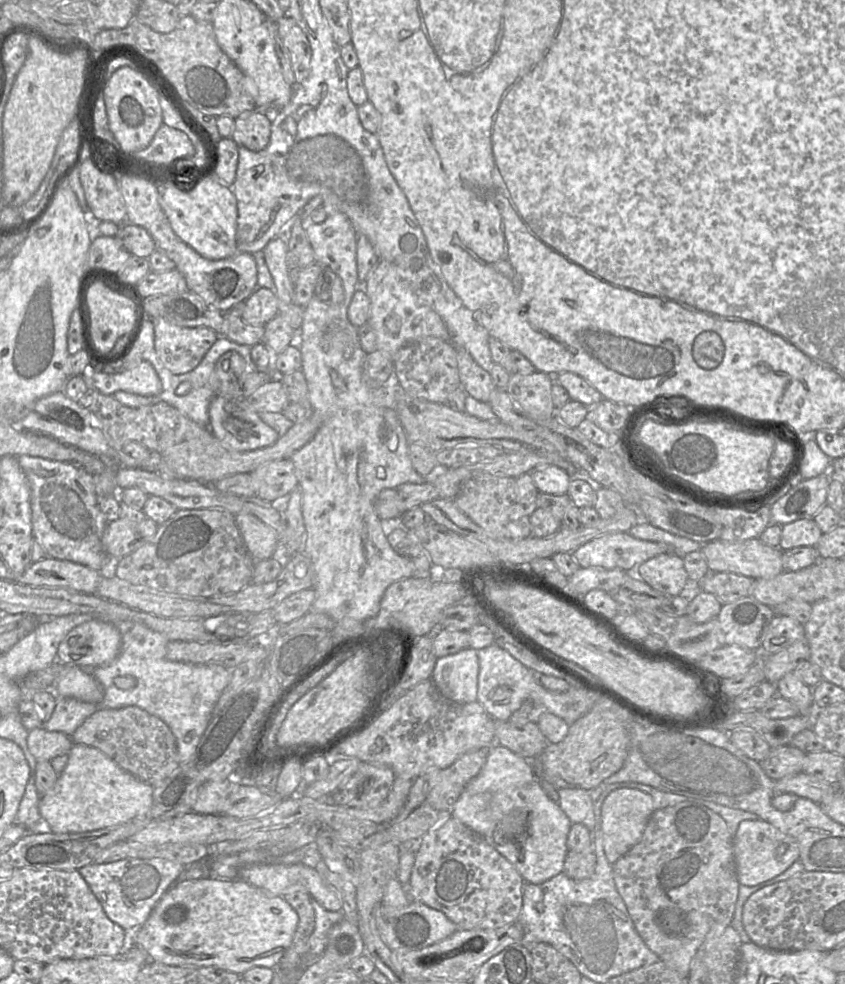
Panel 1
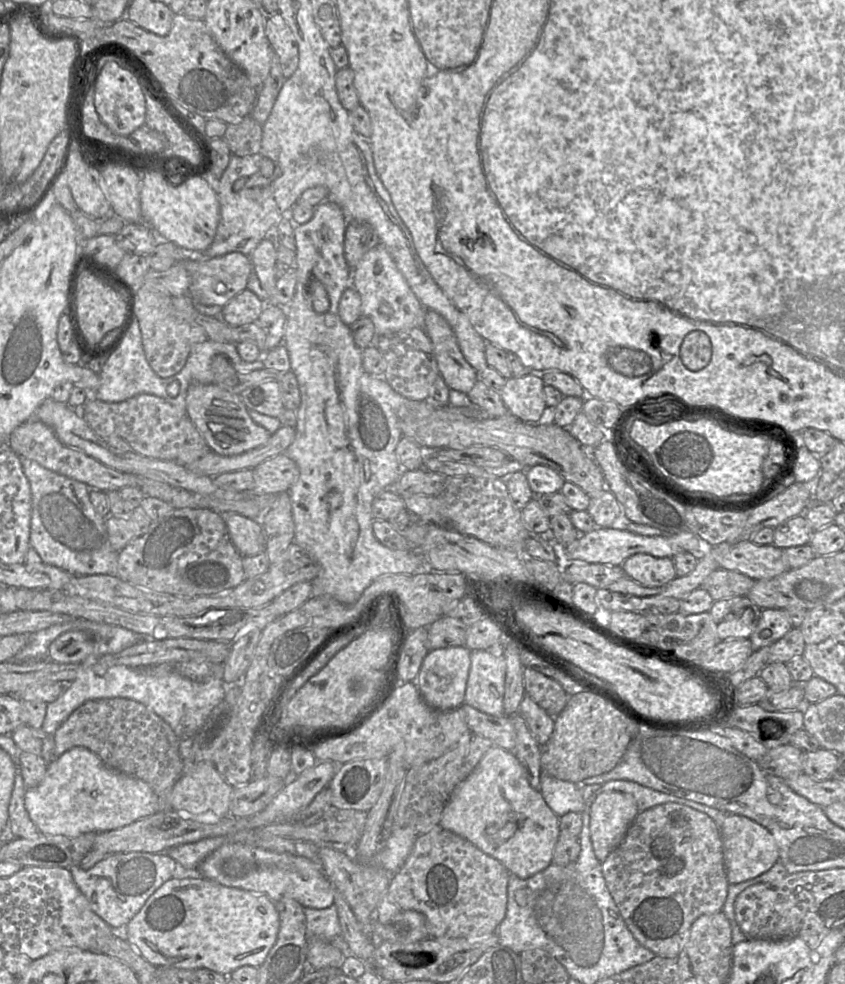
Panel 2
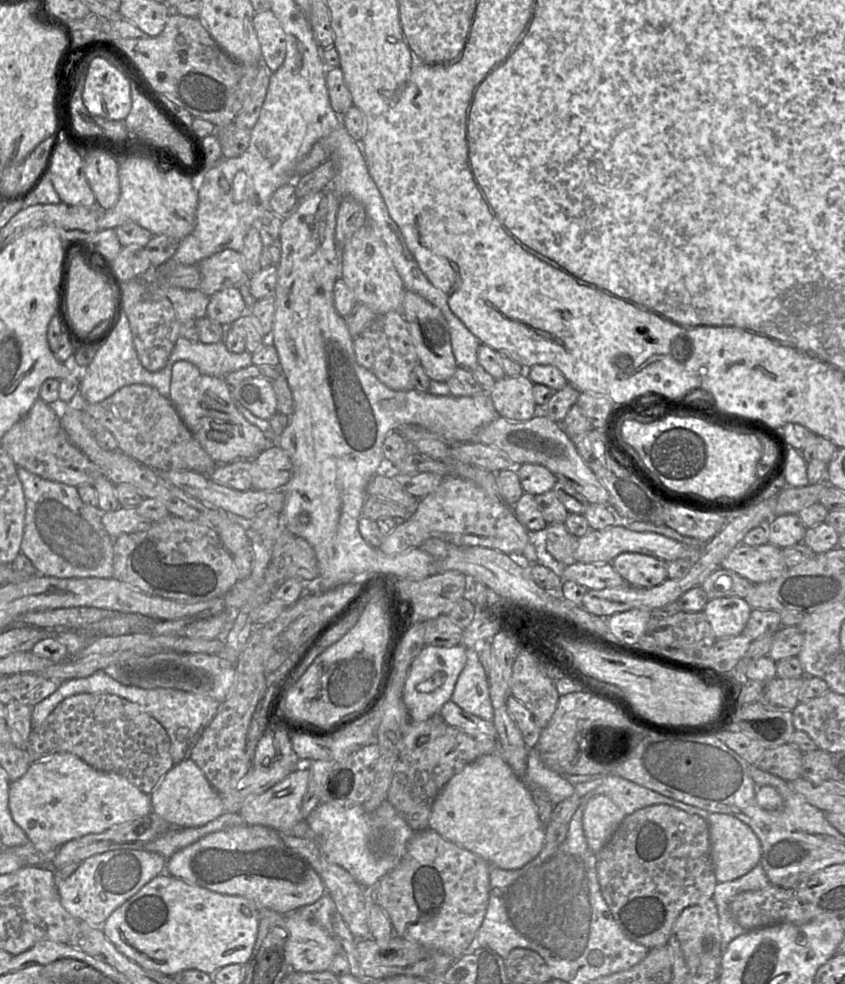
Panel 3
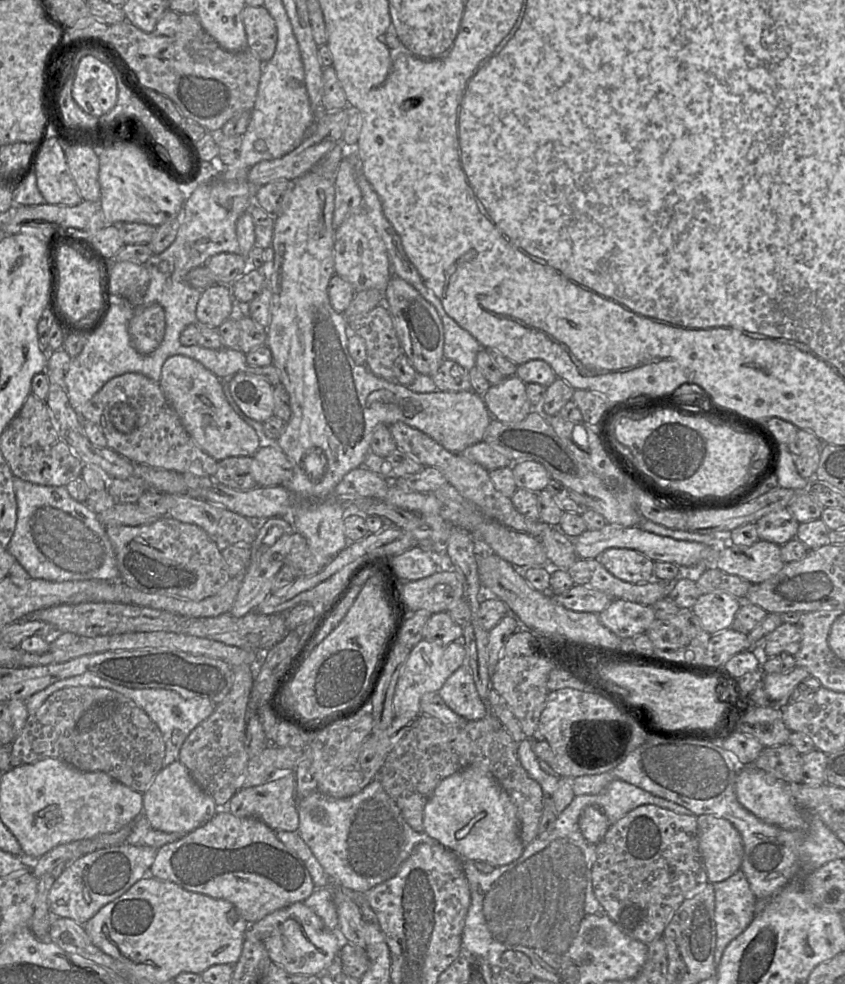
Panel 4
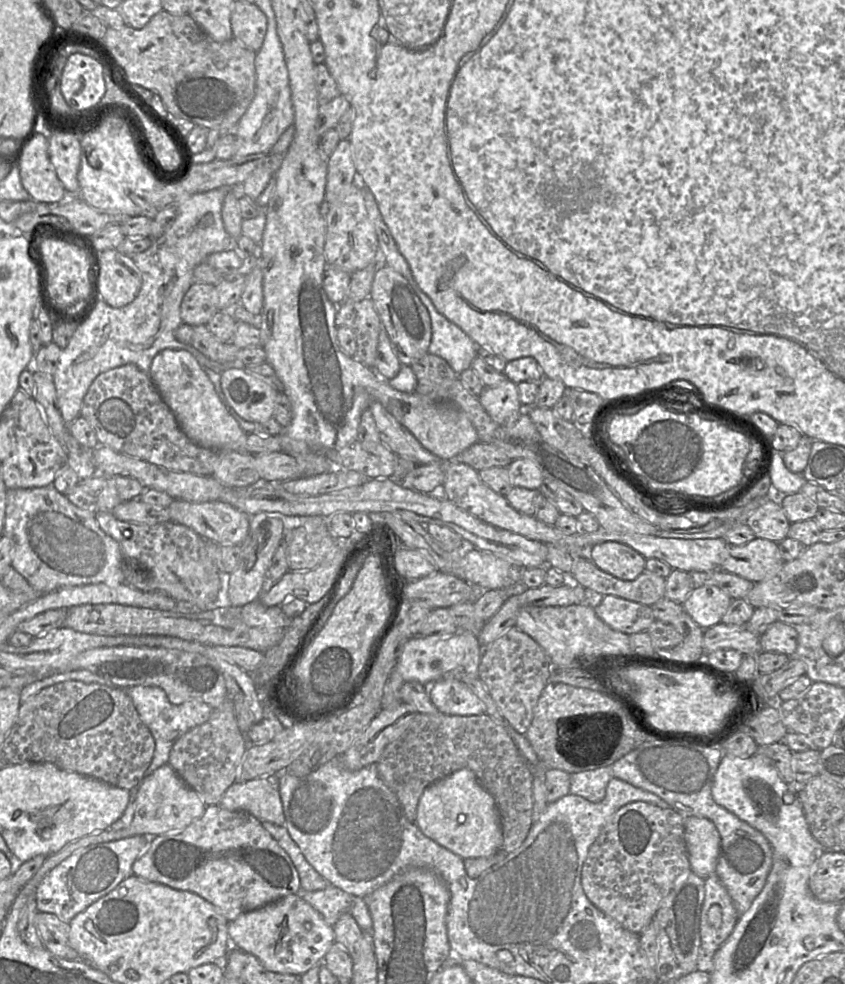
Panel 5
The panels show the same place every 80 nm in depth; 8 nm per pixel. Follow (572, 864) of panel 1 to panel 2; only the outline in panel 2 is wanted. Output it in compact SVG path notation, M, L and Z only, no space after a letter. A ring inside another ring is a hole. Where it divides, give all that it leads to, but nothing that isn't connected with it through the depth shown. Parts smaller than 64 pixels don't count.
M568 812L559 818L560 834L553 853L554 864L567 866L578 859L582 826L581 813Z

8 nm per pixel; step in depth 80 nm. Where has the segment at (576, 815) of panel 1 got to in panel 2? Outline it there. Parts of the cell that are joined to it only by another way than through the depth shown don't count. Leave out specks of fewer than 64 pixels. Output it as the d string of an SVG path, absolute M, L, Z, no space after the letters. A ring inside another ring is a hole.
M542 771L539 792L559 817L568 812L582 813L585 810L581 786L575 783L559 780Z

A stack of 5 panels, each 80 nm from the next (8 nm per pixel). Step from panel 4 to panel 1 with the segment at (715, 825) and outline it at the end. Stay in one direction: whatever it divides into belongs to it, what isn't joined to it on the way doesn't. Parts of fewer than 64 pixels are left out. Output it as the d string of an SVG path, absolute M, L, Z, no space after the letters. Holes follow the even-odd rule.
M744 820L733 836L733 851L740 885L755 886L782 874L799 859L796 840L766 821Z

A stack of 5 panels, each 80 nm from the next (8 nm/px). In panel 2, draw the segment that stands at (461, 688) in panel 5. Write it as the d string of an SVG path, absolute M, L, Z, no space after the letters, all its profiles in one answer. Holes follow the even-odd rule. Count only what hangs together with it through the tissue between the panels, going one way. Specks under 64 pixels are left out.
M495 650L471 651L464 704L491 715L504 715L506 662Z

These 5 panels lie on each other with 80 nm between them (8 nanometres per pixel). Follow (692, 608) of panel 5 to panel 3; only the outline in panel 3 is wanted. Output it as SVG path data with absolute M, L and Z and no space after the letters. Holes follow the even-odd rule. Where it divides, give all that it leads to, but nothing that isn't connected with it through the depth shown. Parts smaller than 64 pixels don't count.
M728 596L709 599L703 609L716 639L742 634L752 607L747 599Z

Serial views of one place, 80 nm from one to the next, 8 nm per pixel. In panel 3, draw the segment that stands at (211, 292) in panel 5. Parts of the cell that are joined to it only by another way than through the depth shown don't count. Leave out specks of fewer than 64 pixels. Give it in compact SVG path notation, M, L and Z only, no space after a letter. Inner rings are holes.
M230 287L209 297L206 316L228 326L247 313L247 306L238 287Z

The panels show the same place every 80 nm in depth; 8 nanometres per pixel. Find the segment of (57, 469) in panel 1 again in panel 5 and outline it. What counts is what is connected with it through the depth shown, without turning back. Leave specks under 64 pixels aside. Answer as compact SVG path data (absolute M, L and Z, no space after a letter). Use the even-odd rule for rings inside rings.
M53 485L46 487L15 488L7 491L4 519L4 533L11 538L11 568L20 573L33 590L43 594L51 593L61 588L104 583L108 586L117 586L125 582L123 570L123 556L119 543L107 535L98 525L95 513L77 507L69 501L66 495L60 493Z

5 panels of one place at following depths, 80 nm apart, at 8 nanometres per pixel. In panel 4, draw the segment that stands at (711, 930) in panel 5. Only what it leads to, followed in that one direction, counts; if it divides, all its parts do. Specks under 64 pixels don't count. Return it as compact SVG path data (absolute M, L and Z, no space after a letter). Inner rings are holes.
M740 870L729 879L712 883L715 898L715 962L719 963L727 945L740 935L755 916L756 897Z

